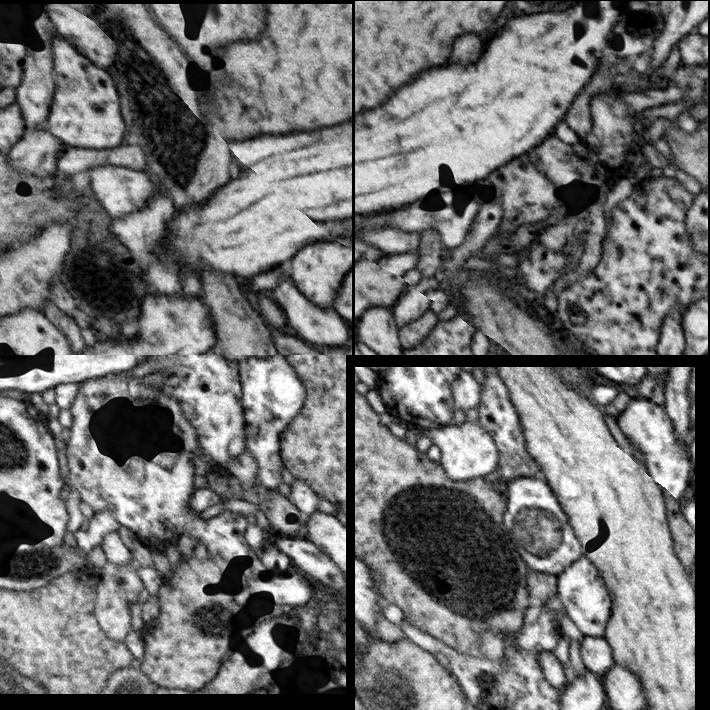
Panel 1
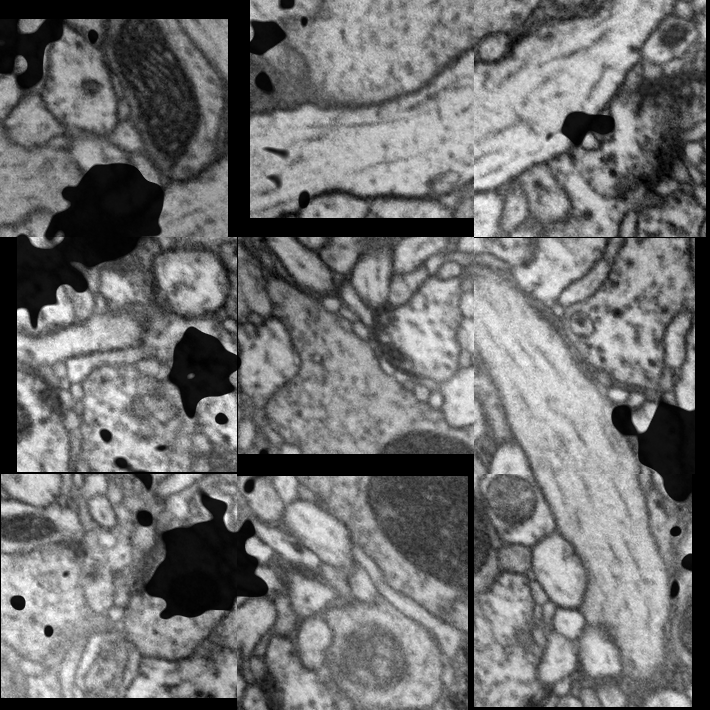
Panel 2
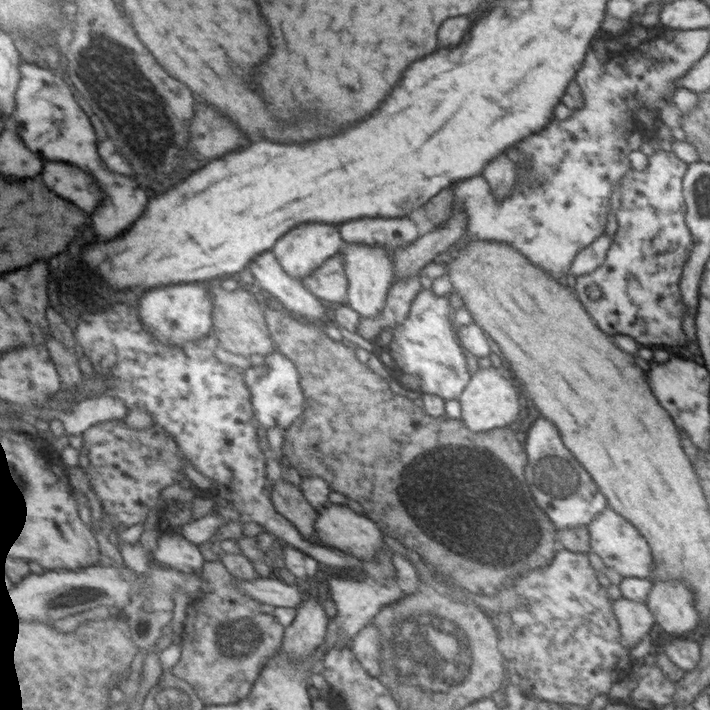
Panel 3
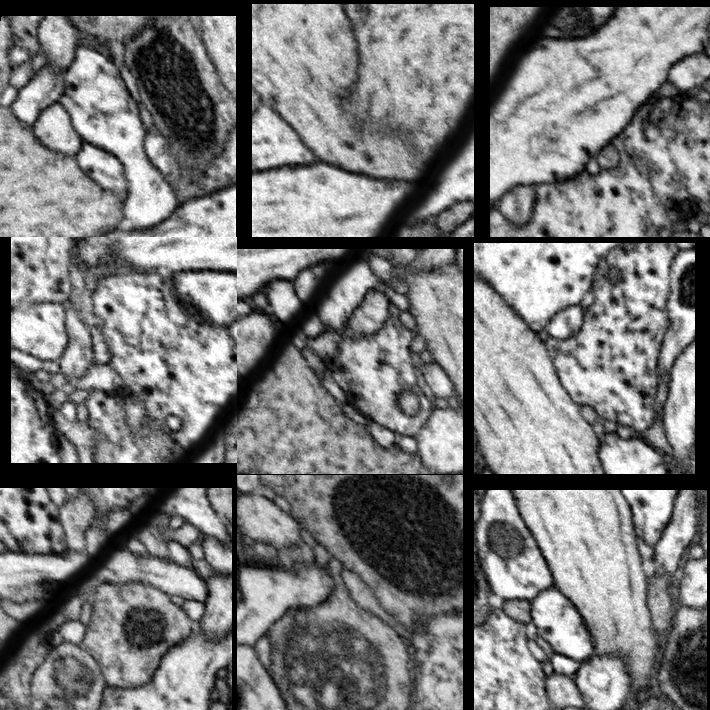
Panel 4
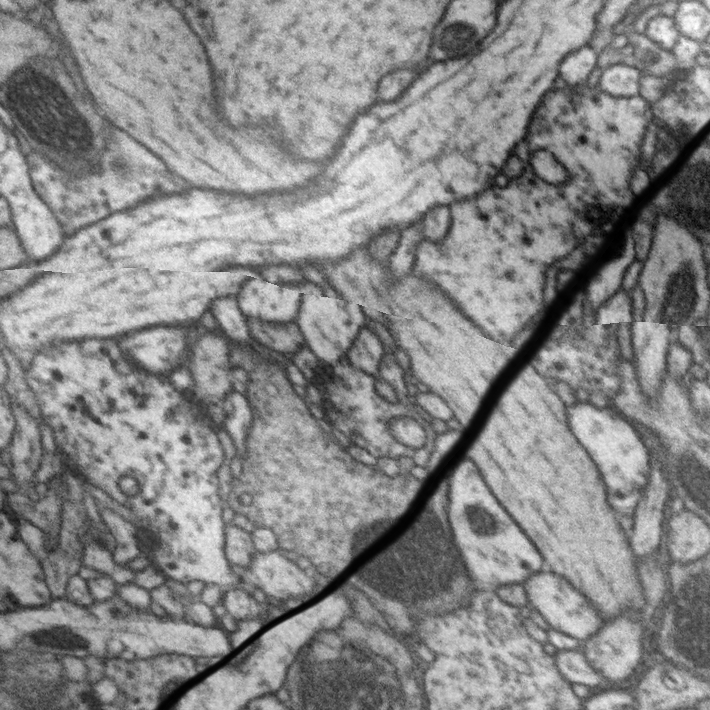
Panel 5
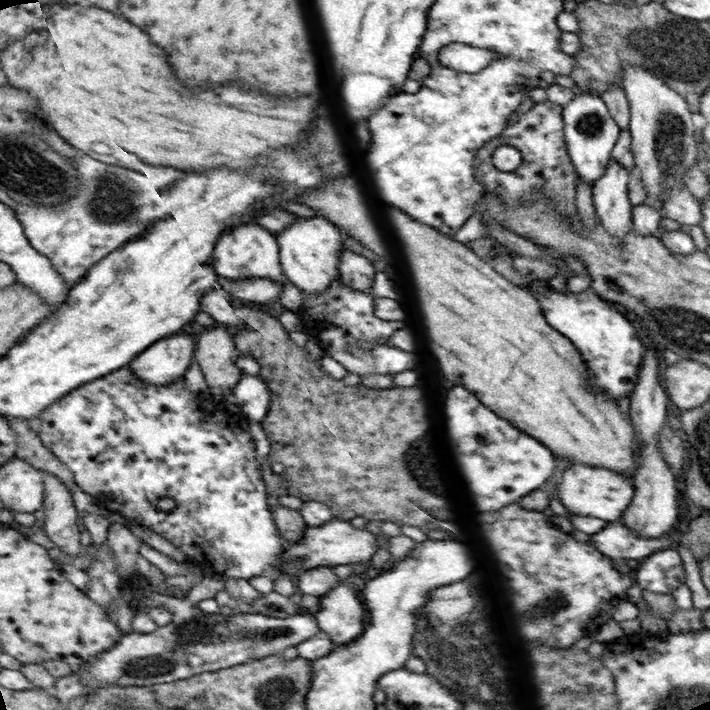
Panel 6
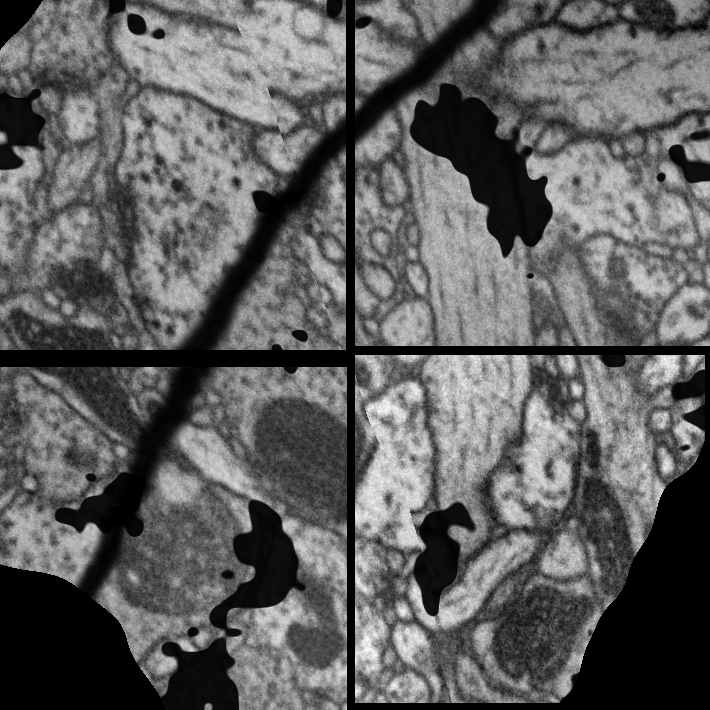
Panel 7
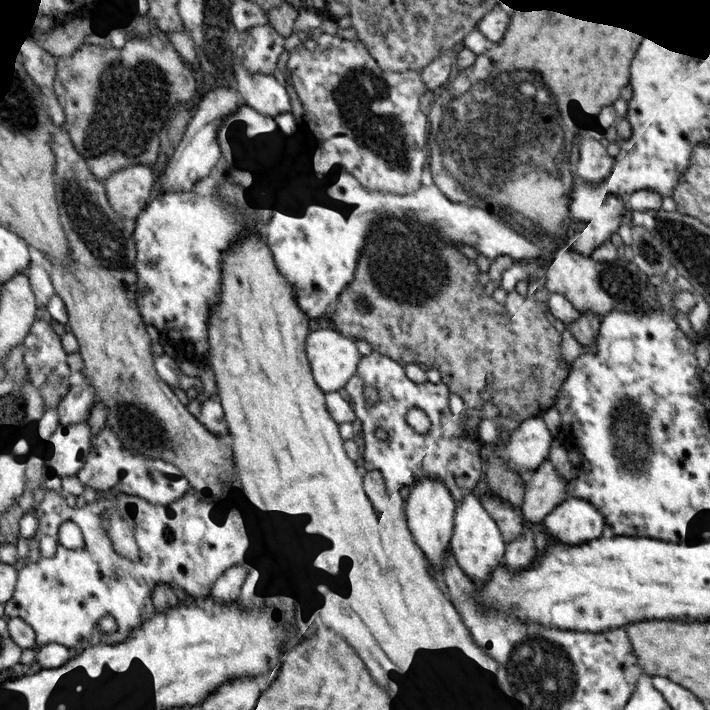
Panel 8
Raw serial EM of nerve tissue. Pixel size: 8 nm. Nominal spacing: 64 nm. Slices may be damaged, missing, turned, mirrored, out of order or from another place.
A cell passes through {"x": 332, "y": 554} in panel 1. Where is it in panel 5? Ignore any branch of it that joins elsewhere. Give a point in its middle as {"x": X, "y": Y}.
{"x": 281, "y": 580}

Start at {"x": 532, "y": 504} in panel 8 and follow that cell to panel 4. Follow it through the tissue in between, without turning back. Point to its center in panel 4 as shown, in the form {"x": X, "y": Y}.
{"x": 251, "y": 341}

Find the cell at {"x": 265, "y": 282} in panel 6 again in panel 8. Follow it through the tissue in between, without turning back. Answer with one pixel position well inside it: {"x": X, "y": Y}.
{"x": 511, "y": 527}

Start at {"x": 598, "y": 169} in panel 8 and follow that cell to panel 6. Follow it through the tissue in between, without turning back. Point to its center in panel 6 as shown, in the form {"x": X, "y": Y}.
{"x": 416, "y": 689}

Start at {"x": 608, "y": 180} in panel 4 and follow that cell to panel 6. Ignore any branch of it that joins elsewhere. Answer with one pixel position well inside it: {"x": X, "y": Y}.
{"x": 421, "y": 161}

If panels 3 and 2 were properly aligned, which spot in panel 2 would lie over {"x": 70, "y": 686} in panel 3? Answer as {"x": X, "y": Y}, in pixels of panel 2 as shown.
{"x": 15, "y": 616}

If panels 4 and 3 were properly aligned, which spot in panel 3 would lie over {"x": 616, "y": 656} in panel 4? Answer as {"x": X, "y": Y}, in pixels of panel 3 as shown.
{"x": 685, "y": 567}

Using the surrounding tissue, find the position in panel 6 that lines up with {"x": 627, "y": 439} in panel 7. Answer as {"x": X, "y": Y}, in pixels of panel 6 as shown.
{"x": 637, "y": 255}

